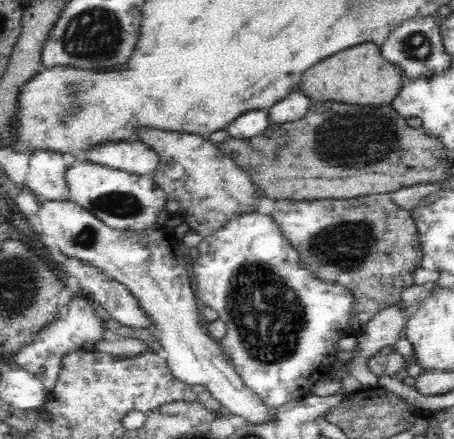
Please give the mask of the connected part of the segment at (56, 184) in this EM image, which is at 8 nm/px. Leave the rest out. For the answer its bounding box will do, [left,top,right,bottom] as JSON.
[24,149,67,199]

